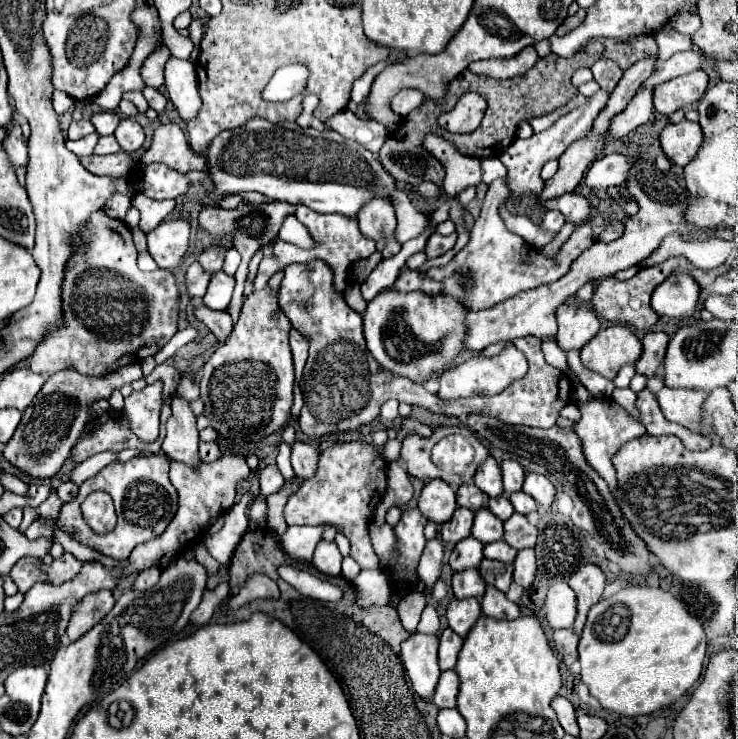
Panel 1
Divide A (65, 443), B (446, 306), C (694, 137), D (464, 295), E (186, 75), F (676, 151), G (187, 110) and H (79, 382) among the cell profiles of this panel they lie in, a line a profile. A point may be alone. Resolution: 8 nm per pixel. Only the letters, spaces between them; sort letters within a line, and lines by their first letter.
A H
B
C F
D
E G

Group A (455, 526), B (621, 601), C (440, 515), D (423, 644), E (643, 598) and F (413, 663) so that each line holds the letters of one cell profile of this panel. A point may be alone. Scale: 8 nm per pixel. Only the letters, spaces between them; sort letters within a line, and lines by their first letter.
A
B E
C
D F

